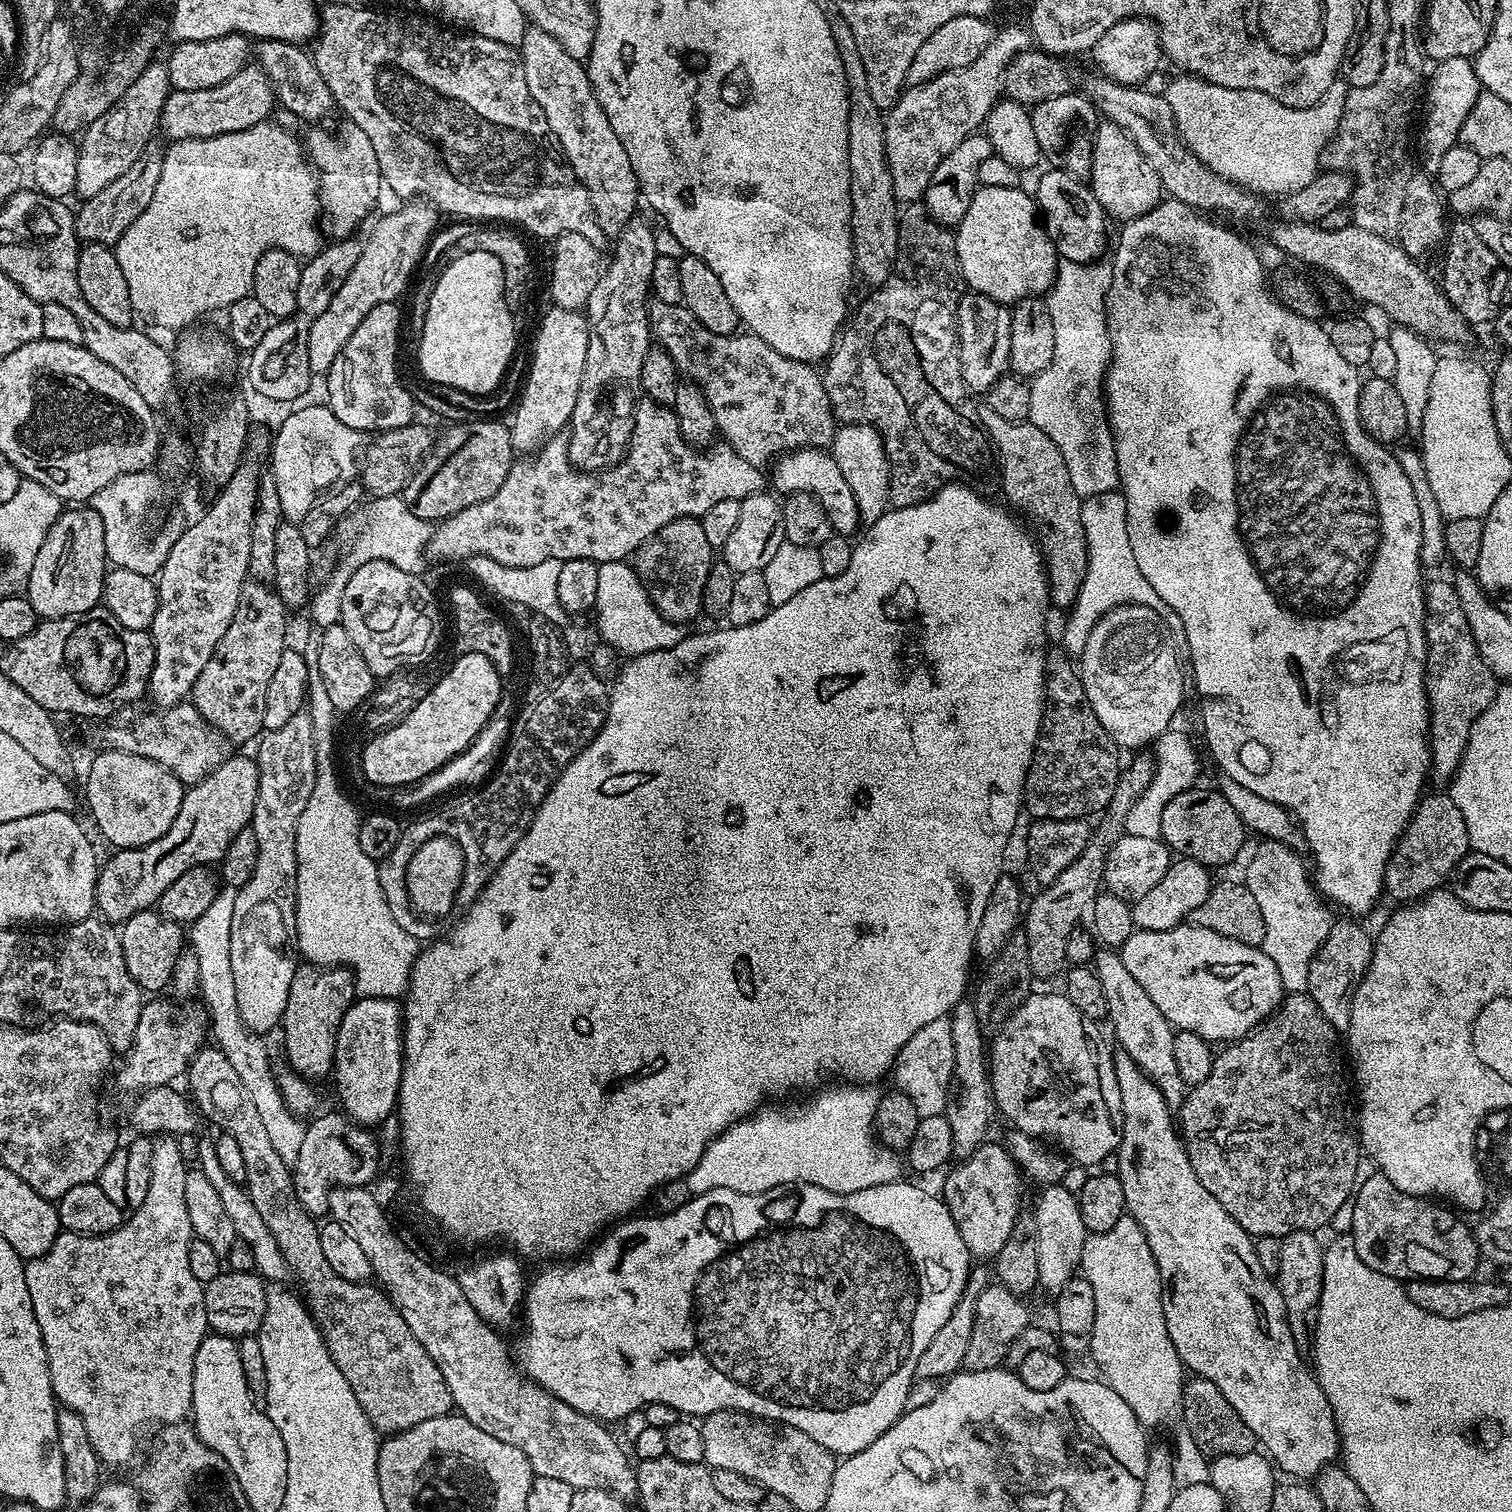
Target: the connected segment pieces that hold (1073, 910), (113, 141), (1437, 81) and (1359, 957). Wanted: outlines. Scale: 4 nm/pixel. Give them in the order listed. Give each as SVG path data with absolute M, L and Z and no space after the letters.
M1138 754L1128 766L1121 771L1119 782L1116 783L1114 790L1114 798L1108 803L1108 807L1105 808L1103 814L1097 819L1099 820L1096 828L1089 833L1088 842L1086 844L1085 850L1082 850L1082 854L1078 856L1058 876L1058 878L1052 884L1045 885L1032 900L1029 901L1027 908L1024 912L1024 917L1022 920L1022 931L1027 938L1027 953L1030 955L1030 966L1033 975L1037 978L1048 978L1054 975L1062 966L1065 965L1066 958L1066 943L1067 939L1070 938L1070 931L1079 925L1079 920L1084 913L1091 907L1096 897L1099 895L1101 886L1103 885L1105 862L1108 860L1109 850L1113 849L1114 846L1118 844L1120 837L1124 836L1124 822L1128 814L1128 810L1132 808L1136 800L1144 790L1148 787L1149 782L1153 776L1154 772L1154 761L1151 755L1140 756L1144 754Z
M150 62L134 78L134 82L125 92L121 92L115 104L106 110L94 121L83 129L82 135L78 140L77 154L77 180L75 186L75 195L80 195L81 201L89 200L94 194L106 190L114 178L122 178L134 162L146 150L146 146L153 143L157 135L158 123L162 106L166 102L170 85L168 82L167 63Z
M1469 57L1448 58L1437 61L1431 74L1429 73L1426 82L1425 98L1428 98L1428 110L1426 112L1426 122L1422 132L1422 154L1423 169L1430 174L1434 174L1438 168L1438 163L1442 160L1442 154L1453 147L1460 137L1462 123L1466 120L1466 115L1470 114L1474 102L1482 91L1480 80L1477 77L1475 65Z
M1352 918L1337 919L1333 923L1326 942L1318 950L1318 954L1310 964L1310 978L1308 979L1307 995L1322 1010L1326 1022L1336 1028L1337 1033L1347 1033L1350 1026L1350 1010L1352 1009L1352 995L1364 977L1364 971L1372 961L1373 937L1368 937L1366 929Z

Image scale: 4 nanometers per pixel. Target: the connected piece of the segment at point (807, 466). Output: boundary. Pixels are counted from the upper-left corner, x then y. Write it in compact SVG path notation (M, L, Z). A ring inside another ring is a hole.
M805 448L785 455L771 469L771 472L770 484L771 487L773 484L777 488L777 490L775 489L777 493L812 493L812 497L820 501L822 510L826 514L826 518L830 522L835 535L852 538L861 531L862 525L860 523L860 515L858 514L858 501L854 498L850 485L846 483L846 478L842 478L842 470L838 470L838 462L834 462L834 458L827 451L819 448Z

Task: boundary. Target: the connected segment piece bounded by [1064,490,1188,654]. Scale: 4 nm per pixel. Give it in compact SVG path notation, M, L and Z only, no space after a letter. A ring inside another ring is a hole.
M1117 490L1106 494L1094 494L1083 497L1080 513L1082 514L1082 530L1086 534L1086 574L1082 578L1082 586L1078 590L1078 598L1071 608L1067 609L1064 620L1064 648L1073 654L1084 651L1086 638L1090 638L1090 630L1110 610L1123 604L1146 606L1160 615L1161 622L1167 628L1177 652L1187 653L1188 643L1182 626L1182 618L1158 598L1154 586L1142 578L1142 570L1138 570L1138 562L1134 559L1134 549L1130 547L1130 530L1126 530L1126 498Z

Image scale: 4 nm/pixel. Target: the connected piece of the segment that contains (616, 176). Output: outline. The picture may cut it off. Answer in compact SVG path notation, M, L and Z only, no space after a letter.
M532 26L524 33L524 40L518 46L520 62L524 66L526 74L526 86L530 86L530 94L538 106L546 114L548 131L554 137L555 143L564 153L566 161L572 173L580 179L580 184L590 194L590 202L594 206L594 214L598 218L598 226L604 231L605 237L616 238L620 235L628 221L637 215L636 196L638 200L638 185L636 182L636 171L622 146L618 142L618 134L614 134L614 126L606 118L598 98L594 94L592 84L588 80L588 73L581 61L570 58L562 46L546 30Z

